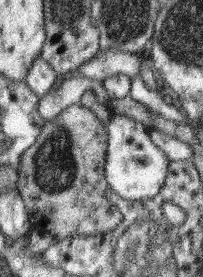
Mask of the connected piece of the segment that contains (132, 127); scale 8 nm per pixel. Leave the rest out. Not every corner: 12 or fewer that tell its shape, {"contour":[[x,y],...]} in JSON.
{"contour":[[111,114],[110,191],[151,201],[169,159],[140,121]]}

